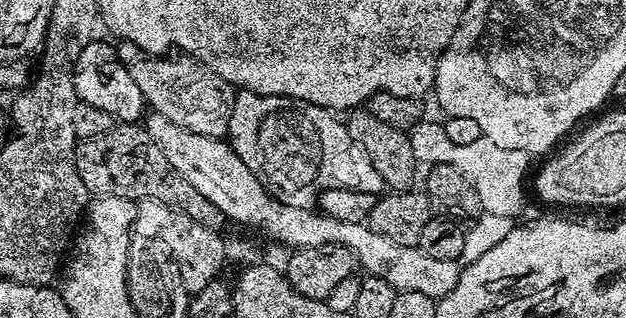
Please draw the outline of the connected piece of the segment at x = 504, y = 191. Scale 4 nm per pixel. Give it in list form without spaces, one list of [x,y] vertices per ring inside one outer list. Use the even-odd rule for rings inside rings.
[[[425,120],[411,130],[408,134],[410,148],[414,148],[414,156],[417,163],[431,168],[438,164],[450,164],[458,168],[472,181],[478,192],[480,209],[485,214],[494,216],[506,216],[513,220],[524,210],[524,181],[529,181],[528,162],[530,156],[521,150],[514,148],[498,148],[498,144],[491,142],[489,138],[481,136],[471,144],[454,144],[450,136],[446,136],[446,128],[439,121]]]

